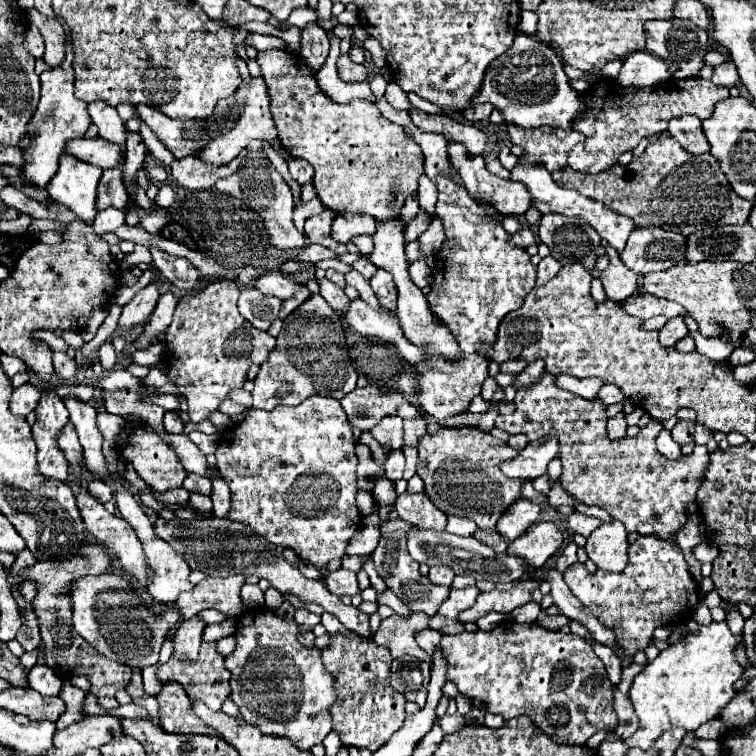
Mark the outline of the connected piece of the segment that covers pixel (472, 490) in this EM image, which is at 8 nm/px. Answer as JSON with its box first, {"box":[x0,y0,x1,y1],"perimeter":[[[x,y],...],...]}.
{"box":[418,428,520,528],"perimeter":[[[442,428],[434,434],[424,434],[418,442],[418,474],[424,480],[426,494],[432,500],[436,508],[440,508],[444,514],[454,514],[462,518],[472,518],[478,528],[496,528],[496,522],[500,516],[510,508],[512,502],[520,498],[520,480],[512,480],[502,476],[502,470],[498,468],[498,462],[512,460],[518,456],[520,450],[510,448],[506,442],[494,438],[492,434],[484,434],[478,428]]]}

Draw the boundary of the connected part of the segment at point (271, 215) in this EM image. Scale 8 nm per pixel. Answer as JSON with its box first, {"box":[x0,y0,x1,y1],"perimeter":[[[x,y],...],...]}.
{"box":[216,152,306,250],"perimeter":[[[248,152],[248,156],[242,160],[240,168],[232,176],[216,182],[216,190],[242,200],[248,208],[252,208],[256,214],[260,214],[264,218],[270,240],[278,250],[300,250],[306,246],[306,236],[300,234],[292,222],[292,210],[294,210],[292,192],[290,192],[288,184],[284,182],[284,178],[270,164],[266,154]]]}

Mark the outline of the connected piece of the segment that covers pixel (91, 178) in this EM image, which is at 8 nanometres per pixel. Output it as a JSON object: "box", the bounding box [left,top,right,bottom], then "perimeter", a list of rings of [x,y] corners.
{"box":[48,154,102,220],"perimeter":[[[62,154],[60,170],[48,184],[52,200],[68,206],[78,218],[92,220],[96,210],[96,186],[102,176],[98,166],[86,164],[70,154]]]}

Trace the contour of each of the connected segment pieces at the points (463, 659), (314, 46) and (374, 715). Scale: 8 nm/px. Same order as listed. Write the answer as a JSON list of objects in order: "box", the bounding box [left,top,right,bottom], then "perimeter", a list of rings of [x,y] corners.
[{"box":[438,622,618,744],"perimeter":[[[504,622],[492,632],[462,632],[456,636],[444,634],[438,650],[446,658],[448,670],[446,680],[454,682],[460,694],[480,700],[488,712],[500,714],[506,720],[516,716],[528,716],[544,734],[556,744],[586,744],[590,736],[600,730],[614,730],[618,726],[616,712],[612,708],[612,688],[614,684],[606,676],[602,660],[594,654],[592,646],[576,636],[562,630],[548,630],[540,624],[518,624]]]},{"box":[300,22,330,72],"perimeter":[[[310,22],[310,24],[306,24],[306,26],[302,28],[300,44],[302,44],[300,56],[304,58],[304,62],[306,62],[314,72],[318,72],[318,70],[322,68],[322,64],[326,62],[328,50],[330,50],[326,32],[324,32],[316,22]]]},{"box":[322,634,406,752],"perimeter":[[[332,634],[330,644],[322,650],[322,662],[326,670],[334,676],[336,702],[330,706],[334,732],[338,732],[344,746],[368,748],[376,752],[390,736],[402,728],[406,718],[404,706],[406,698],[390,686],[390,664],[392,656],[386,646],[374,644],[374,640]]]}]

